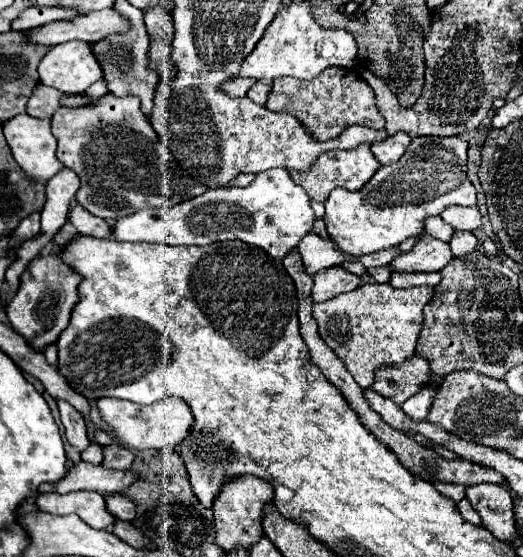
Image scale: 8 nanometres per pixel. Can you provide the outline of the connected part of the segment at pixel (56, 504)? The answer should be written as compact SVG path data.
M58 492L40 494L36 498L36 506L42 512L58 514L58 516L76 514L88 526L100 528L100 530L112 532L112 528L116 524L116 518L106 508L104 496L98 492L70 492L66 496L62 496Z

